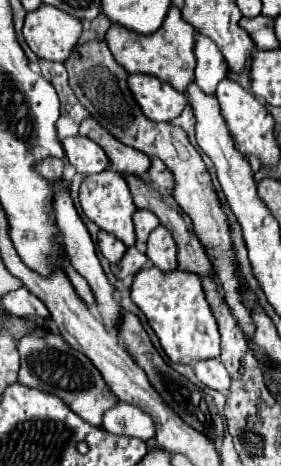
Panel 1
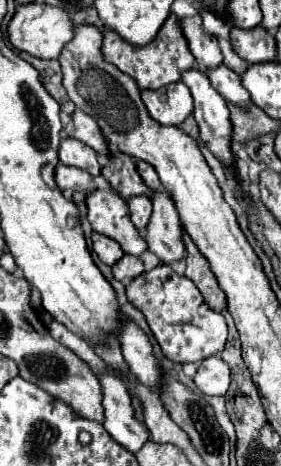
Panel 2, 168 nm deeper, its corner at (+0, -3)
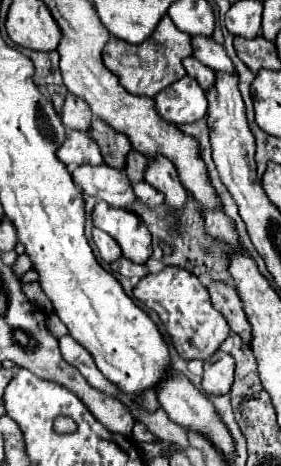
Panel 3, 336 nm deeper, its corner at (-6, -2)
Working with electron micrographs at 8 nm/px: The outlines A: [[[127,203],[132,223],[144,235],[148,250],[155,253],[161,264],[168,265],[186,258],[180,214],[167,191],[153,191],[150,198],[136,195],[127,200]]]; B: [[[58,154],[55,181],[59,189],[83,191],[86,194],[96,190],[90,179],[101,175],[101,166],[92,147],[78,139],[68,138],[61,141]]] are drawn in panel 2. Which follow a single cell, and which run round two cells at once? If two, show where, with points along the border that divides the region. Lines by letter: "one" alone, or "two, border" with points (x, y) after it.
A: two, border (150, 198), (152, 211), (145, 226), (144, 234)
B: two, border (59, 163), (62, 162), (67, 165), (83, 168), (91, 176)

